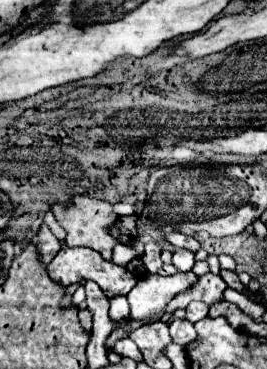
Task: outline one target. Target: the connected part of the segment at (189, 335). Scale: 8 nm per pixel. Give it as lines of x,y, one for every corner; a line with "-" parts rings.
175,319
171,325
169,325
169,331
171,331
171,337
175,343
179,343
181,347
193,343
197,339
195,335
195,327
193,323
189,321
181,321
181,319

